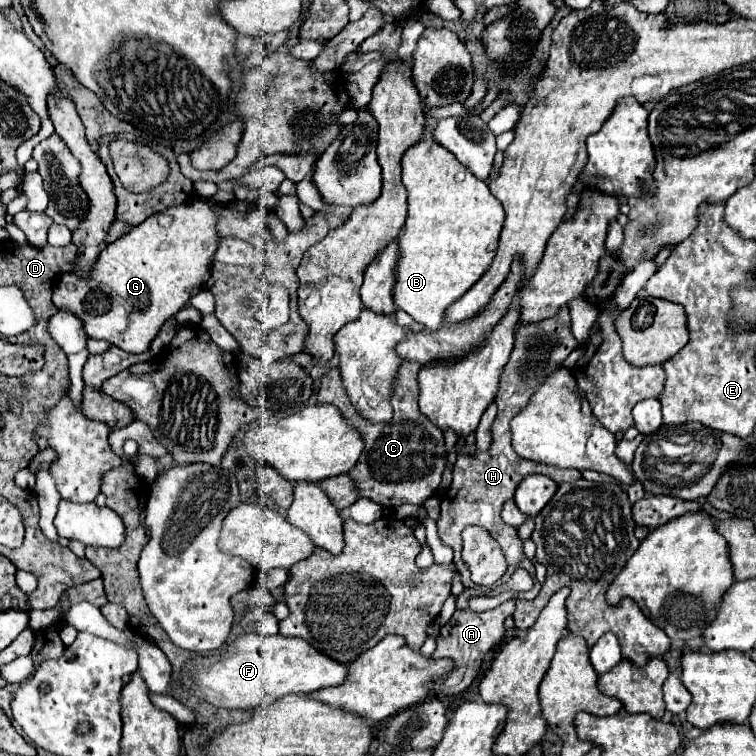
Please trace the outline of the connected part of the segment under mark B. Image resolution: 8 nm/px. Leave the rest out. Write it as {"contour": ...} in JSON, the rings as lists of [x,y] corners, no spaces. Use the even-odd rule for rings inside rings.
{"contour":[[[427,132],[419,144],[407,150],[403,156],[403,186],[407,190],[407,220],[403,226],[399,242],[399,260],[395,268],[395,286],[393,286],[393,302],[397,308],[405,310],[415,322],[423,324],[429,332],[435,332],[445,318],[445,310],[461,298],[491,266],[491,260],[497,250],[499,232],[503,228],[505,212],[501,202],[489,192],[489,186],[475,178],[469,170],[463,170],[455,156],[443,146],[435,146],[431,142],[431,134]]]}

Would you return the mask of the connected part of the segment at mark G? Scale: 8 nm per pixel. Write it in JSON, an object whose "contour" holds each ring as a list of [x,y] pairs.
{"contour":[[[195,198],[187,204],[173,206],[171,210],[163,212],[165,216],[171,216],[169,226],[159,224],[159,216],[151,216],[139,226],[131,228],[127,234],[123,234],[119,240],[107,244],[103,252],[97,256],[91,274],[87,278],[79,274],[61,274],[55,288],[53,288],[53,304],[57,310],[69,310],[73,312],[81,322],[89,338],[107,340],[109,344],[129,352],[129,354],[141,354],[147,352],[153,338],[157,336],[159,328],[165,320],[175,316],[181,308],[187,306],[189,298],[201,290],[201,286],[207,282],[211,274],[211,262],[213,252],[217,248],[217,216],[211,202],[203,202],[203,198]]]}

